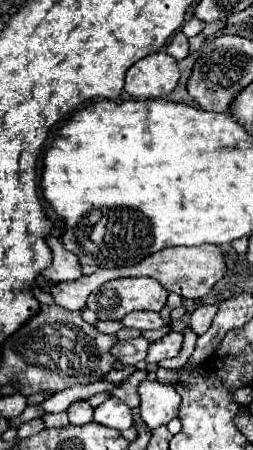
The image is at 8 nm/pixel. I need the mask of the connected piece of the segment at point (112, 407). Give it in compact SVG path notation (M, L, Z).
M111 396L101 406L95 408L95 422L115 428L115 430L127 430L135 424L133 410L119 398Z

